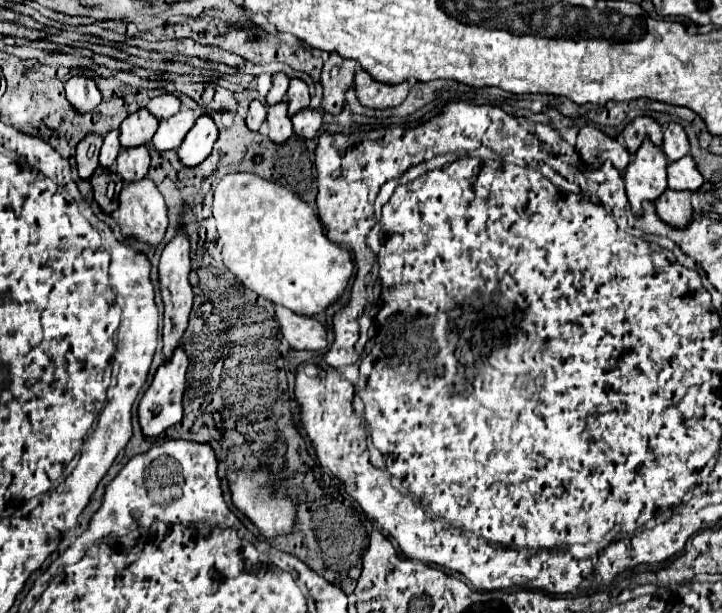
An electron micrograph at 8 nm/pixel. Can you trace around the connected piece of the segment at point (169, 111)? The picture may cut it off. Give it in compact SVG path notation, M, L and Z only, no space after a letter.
M163 93L163 95L157 95L149 101L147 109L157 117L157 119L165 119L165 117L171 117L179 111L181 107L181 101L173 95L173 93Z

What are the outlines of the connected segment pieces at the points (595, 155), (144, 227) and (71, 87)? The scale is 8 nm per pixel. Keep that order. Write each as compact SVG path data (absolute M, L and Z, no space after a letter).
M591 125L579 129L577 151L589 165L601 165L605 161L611 161L619 171L623 171L631 161L631 153L625 145L621 145L615 137L609 137L607 133Z
M149 177L139 179L137 183L123 185L119 193L119 207L113 211L113 217L121 225L121 231L125 237L137 237L139 241L145 241L151 245L157 245L165 237L165 229L167 229L165 199Z
M73 75L69 77L69 81L65 83L65 93L69 103L79 111L79 113L87 113L91 109L95 109L101 101L101 93L95 85L93 79L85 79L81 75Z

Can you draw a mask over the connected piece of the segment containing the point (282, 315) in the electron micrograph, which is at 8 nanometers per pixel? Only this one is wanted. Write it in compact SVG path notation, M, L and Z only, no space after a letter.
M275 305L275 315L281 325L283 337L289 341L293 349L309 349L323 351L327 347L325 327L307 315L297 315L287 307Z

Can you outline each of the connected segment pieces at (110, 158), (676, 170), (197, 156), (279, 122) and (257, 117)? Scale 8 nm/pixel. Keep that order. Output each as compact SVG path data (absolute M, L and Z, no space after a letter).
M119 129L117 131L109 131L109 135L105 135L103 139L103 147L101 147L101 155L99 155L99 163L101 167L111 167L117 159L121 145L119 145Z
M691 155L677 159L677 163L669 163L667 167L669 187L675 191L697 191L703 185L703 177L697 171Z
M203 113L195 125L191 127L191 131L185 135L181 147L177 149L179 159L183 165L193 167L197 163L201 163L213 149L213 143L219 137L219 129L215 125L215 121L211 119L211 115Z
M287 101L267 107L267 123L269 123L269 139L275 143L283 143L293 135L291 117L287 115Z
M253 99L249 105L249 115L247 115L247 127L257 131L261 127L261 123L265 121L265 105L259 99Z

